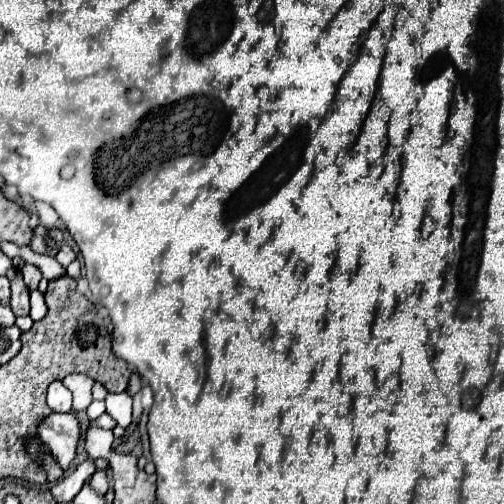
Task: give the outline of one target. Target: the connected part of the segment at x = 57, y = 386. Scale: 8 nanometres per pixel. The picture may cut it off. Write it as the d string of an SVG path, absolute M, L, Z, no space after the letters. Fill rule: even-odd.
M61 380L49 384L47 404L53 412L71 412L71 392L63 386Z

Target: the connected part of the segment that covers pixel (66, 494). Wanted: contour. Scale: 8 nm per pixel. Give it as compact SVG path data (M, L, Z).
M83 460L79 466L75 466L73 472L69 472L67 476L59 478L53 488L51 494L55 496L57 502L69 502L77 496L77 492L81 490L81 486L89 480L89 476L95 472L95 464L93 460Z

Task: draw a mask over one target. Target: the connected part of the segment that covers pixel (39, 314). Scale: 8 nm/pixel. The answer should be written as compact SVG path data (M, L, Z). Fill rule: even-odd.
M31 292L31 318L33 320L41 320L47 314L47 304L43 300L43 294L39 292Z

